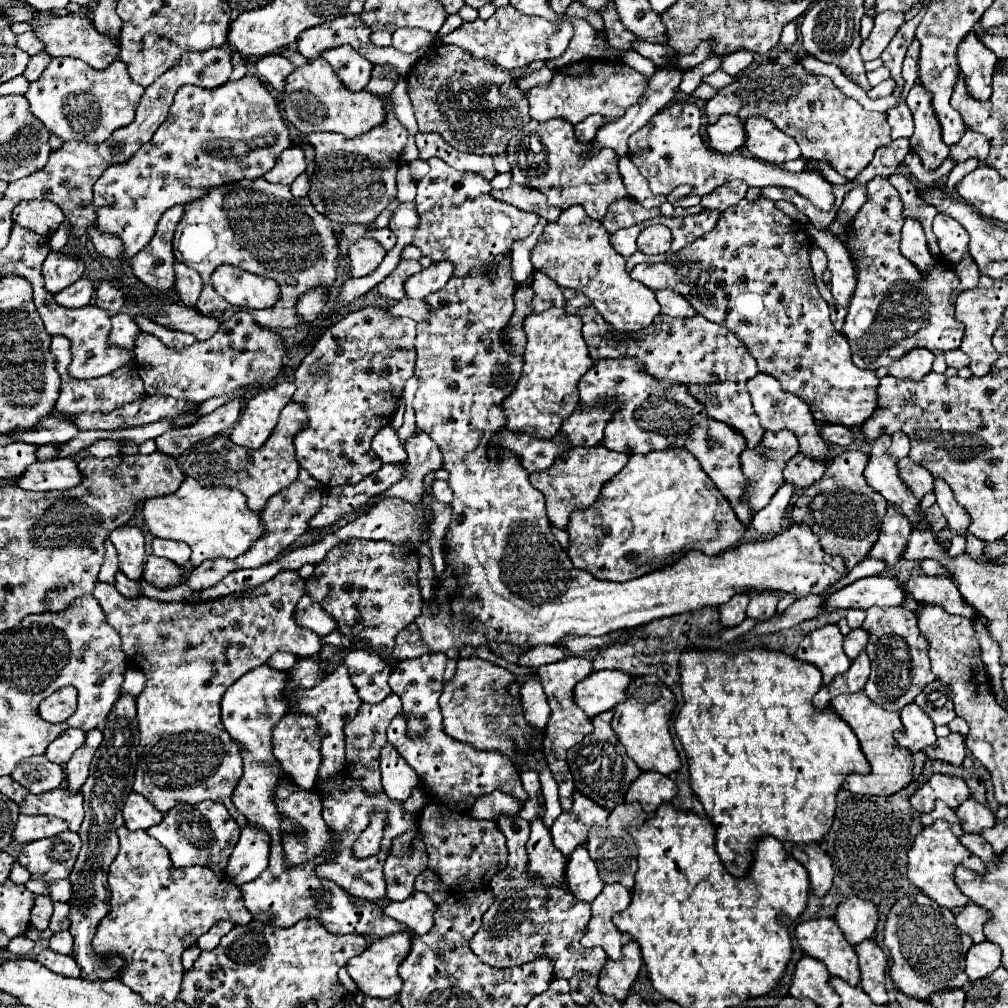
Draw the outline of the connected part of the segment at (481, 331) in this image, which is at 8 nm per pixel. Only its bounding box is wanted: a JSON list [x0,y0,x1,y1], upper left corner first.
[413,254,845,652]

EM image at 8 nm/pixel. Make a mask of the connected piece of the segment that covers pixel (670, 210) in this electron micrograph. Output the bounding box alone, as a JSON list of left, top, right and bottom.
[661,202,703,216]

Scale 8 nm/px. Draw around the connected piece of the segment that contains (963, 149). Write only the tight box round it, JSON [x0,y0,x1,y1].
[951,130,989,166]

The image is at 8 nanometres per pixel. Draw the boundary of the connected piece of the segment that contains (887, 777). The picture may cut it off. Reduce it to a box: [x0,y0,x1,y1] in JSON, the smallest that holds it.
[831,692,913,796]

